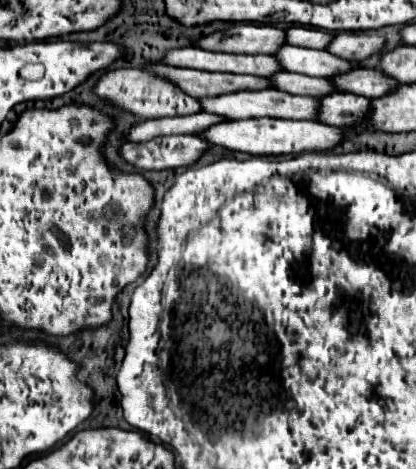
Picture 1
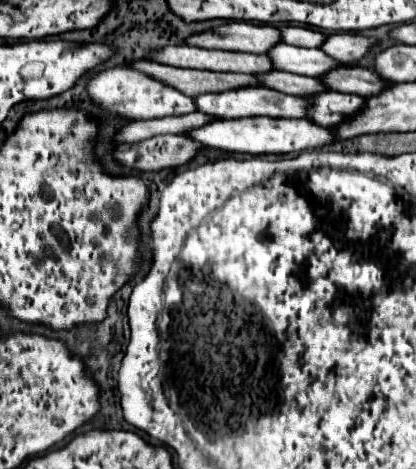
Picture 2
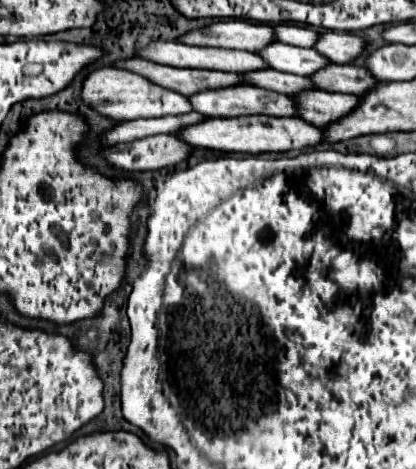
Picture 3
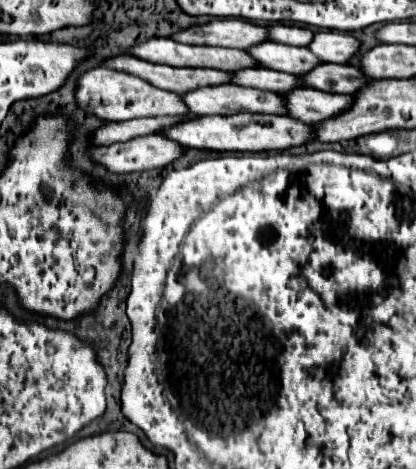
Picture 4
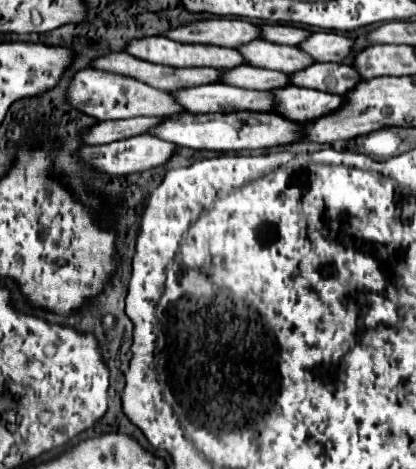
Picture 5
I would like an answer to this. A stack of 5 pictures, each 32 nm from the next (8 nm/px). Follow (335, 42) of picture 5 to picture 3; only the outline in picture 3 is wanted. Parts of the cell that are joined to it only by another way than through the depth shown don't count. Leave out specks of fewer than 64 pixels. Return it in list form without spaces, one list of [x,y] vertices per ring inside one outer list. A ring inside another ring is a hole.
[[[326,32],[314,48],[336,64],[352,64],[364,52],[366,40],[346,32]]]

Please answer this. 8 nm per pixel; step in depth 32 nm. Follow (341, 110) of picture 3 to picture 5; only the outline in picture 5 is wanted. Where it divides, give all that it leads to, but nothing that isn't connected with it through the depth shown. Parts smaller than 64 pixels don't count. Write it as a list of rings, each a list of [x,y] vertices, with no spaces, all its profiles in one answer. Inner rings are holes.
[[[300,86],[272,90],[272,94],[276,96],[276,112],[294,122],[312,122],[344,106],[344,96]]]

